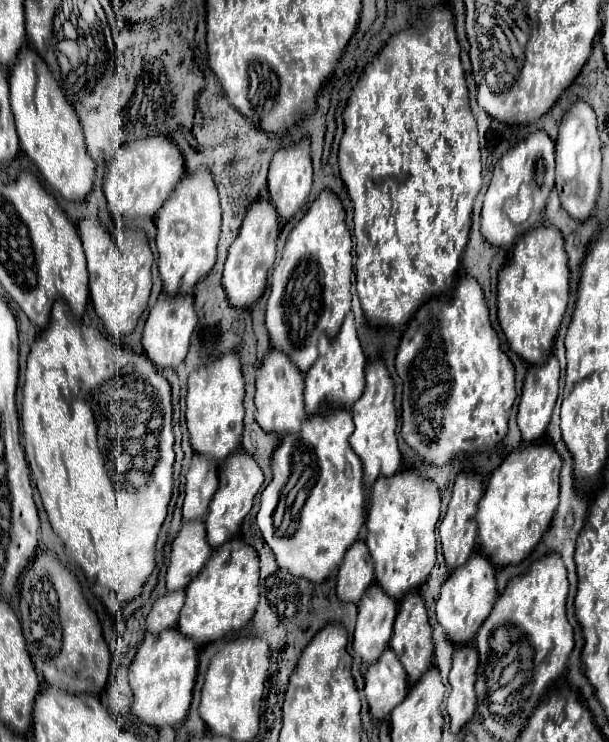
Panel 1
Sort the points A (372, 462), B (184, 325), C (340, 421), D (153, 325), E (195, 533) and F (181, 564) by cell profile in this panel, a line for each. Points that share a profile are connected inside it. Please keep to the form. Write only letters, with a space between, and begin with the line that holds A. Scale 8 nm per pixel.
A
B D
C
E F

